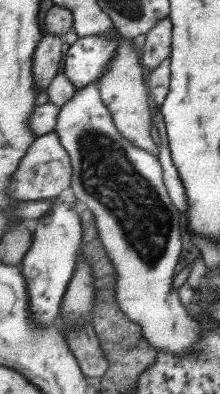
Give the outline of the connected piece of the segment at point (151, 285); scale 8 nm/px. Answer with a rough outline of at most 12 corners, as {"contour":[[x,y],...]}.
{"contour":[[89,84],[55,130],[150,347],[203,329],[172,290],[180,214],[157,155]]}

